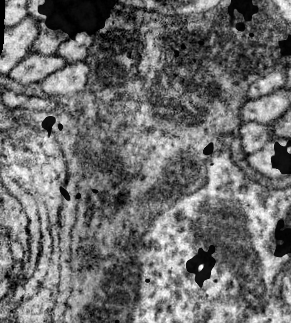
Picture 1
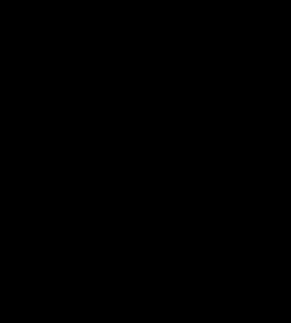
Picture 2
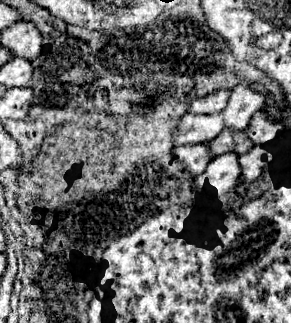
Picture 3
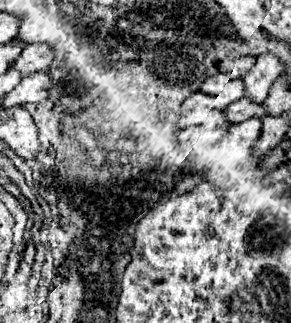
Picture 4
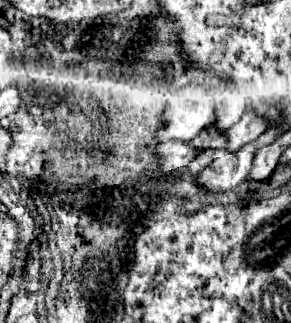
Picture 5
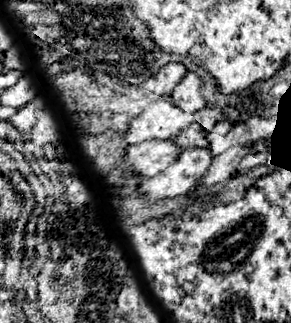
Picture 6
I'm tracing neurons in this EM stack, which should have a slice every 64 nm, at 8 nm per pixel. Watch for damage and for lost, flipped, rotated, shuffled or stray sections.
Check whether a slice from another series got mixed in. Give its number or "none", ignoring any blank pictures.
none

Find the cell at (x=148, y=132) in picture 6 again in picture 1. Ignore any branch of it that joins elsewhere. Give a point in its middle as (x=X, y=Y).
(x=267, y=109)

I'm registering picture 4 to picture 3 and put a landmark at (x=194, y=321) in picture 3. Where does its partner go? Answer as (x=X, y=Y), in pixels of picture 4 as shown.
(x=233, y=288)

